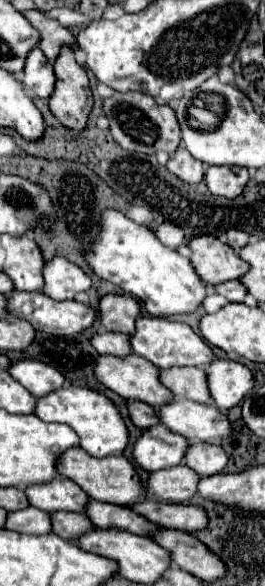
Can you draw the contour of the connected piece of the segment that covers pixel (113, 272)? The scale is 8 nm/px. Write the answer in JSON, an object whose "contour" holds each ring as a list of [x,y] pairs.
{"contour":[[[108,210],[102,218],[98,242],[88,250],[86,262],[96,276],[120,286],[126,294],[142,300],[152,316],[188,314],[202,306],[206,298],[206,282],[196,274],[190,264],[191,250],[181,245],[176,250],[166,248],[152,230],[136,224],[118,210]]]}

